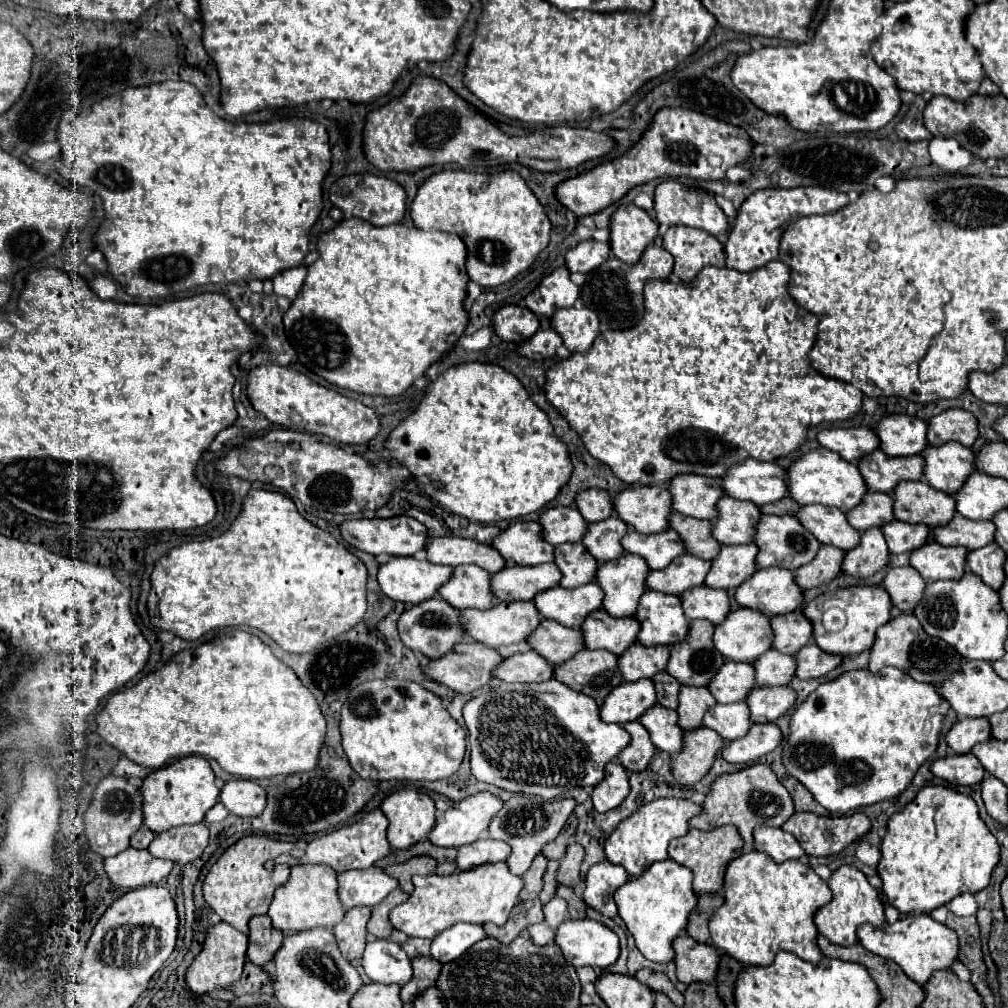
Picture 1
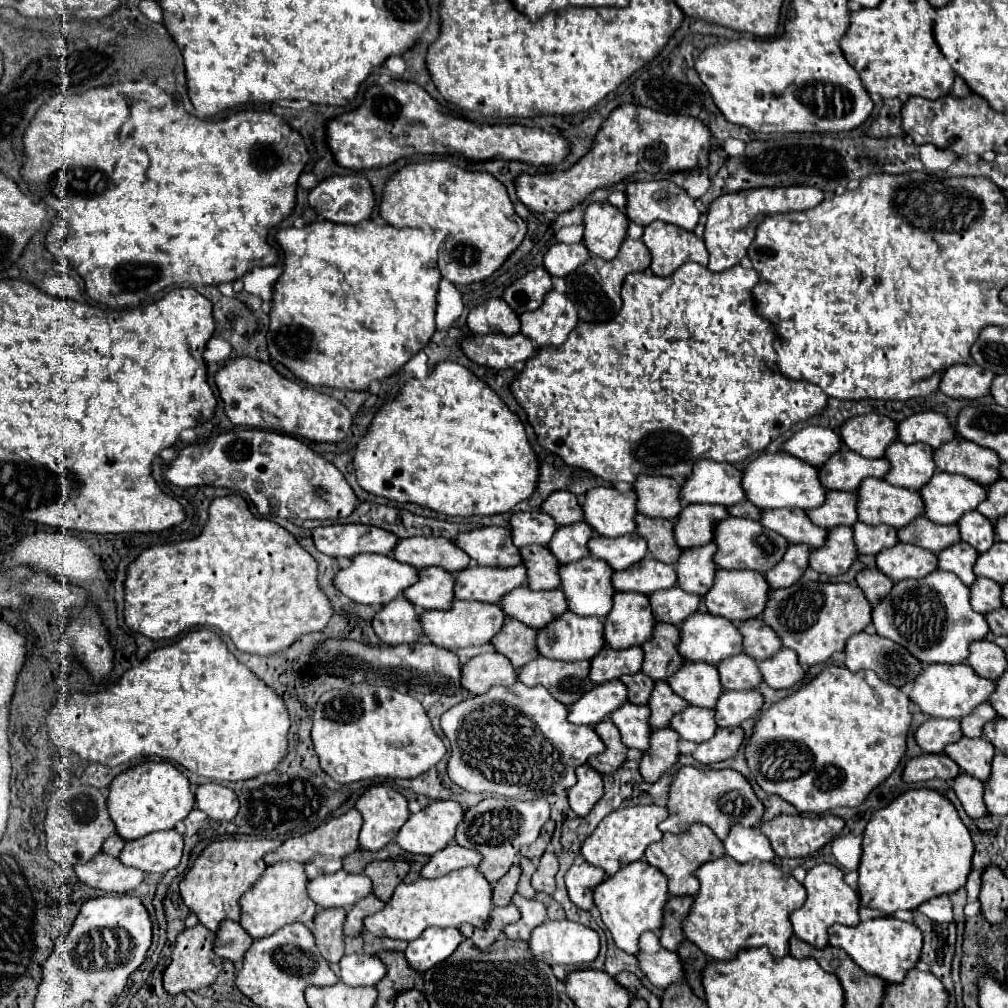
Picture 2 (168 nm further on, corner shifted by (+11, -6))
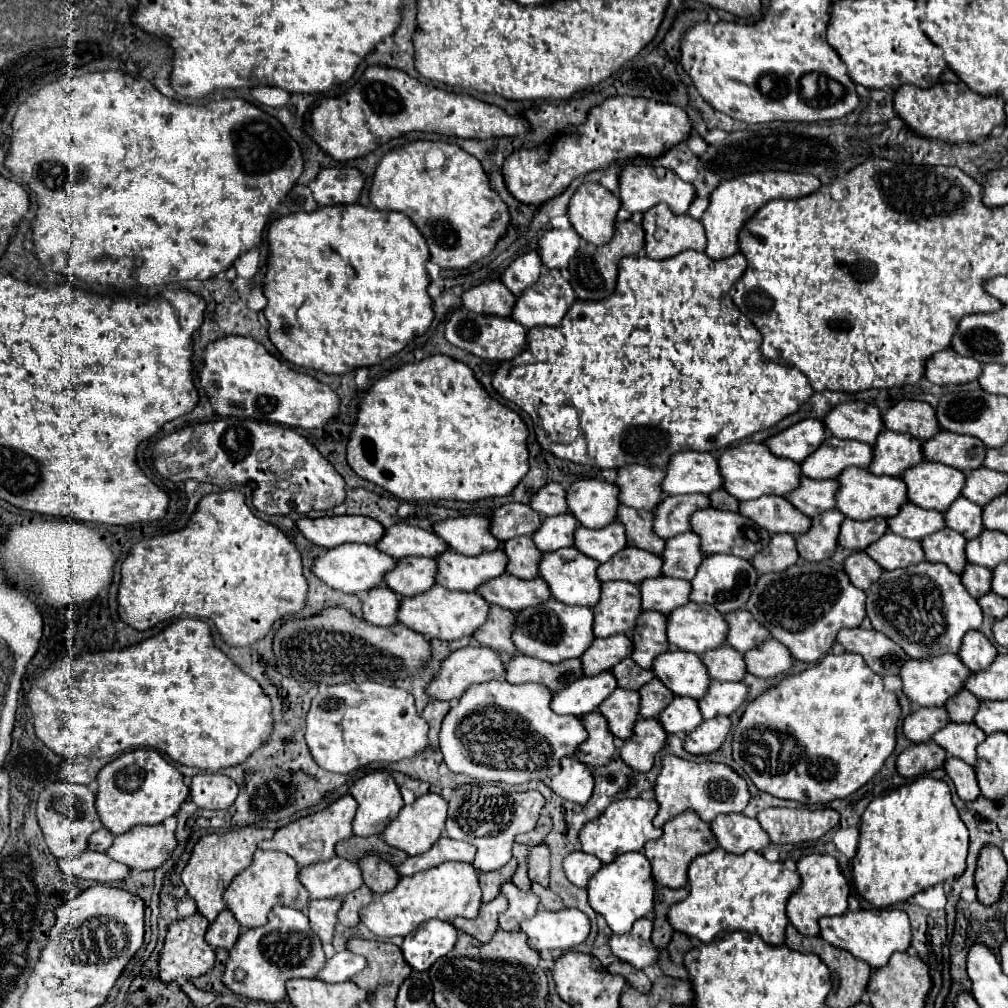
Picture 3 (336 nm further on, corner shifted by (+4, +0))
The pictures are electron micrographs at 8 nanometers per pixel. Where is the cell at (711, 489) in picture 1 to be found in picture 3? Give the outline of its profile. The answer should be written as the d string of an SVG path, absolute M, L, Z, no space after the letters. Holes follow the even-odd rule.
M629 464L617 470L617 486L621 488L619 500L625 506L637 510L655 512L657 504L663 500L661 480L665 478L663 468L653 468L645 464Z

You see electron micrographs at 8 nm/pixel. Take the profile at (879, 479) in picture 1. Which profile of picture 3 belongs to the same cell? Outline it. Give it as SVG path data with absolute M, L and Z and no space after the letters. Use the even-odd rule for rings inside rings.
M829 436L825 444L821 444L821 448L801 464L801 470L807 478L831 480L841 476L841 472L849 466L869 468L871 462L873 450L869 444Z

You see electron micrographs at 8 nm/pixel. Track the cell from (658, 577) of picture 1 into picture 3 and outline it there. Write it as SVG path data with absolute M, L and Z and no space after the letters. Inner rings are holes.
M627 546L609 562L601 564L597 576L601 582L625 580L641 584L641 580L661 576L661 556L653 552L641 552L641 548Z

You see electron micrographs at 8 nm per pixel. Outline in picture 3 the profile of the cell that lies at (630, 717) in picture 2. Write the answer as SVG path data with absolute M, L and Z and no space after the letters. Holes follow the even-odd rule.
M617 688L617 692L613 692L605 702L601 702L599 710L607 718L609 730L617 738L629 740L629 736L633 736L633 724L639 718L639 706L641 706L639 692Z

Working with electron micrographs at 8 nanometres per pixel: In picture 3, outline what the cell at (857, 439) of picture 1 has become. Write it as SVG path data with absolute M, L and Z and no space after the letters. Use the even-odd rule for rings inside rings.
M805 418L787 430L771 436L765 444L773 454L791 458L795 462L803 462L825 442L825 426L817 418Z

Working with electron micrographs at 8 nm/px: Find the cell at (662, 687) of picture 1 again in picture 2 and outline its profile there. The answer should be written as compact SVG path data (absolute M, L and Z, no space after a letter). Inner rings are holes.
M626 674L622 676L624 686L628 688L628 702L632 704L648 704L650 692L654 688L654 680L650 680L646 674Z

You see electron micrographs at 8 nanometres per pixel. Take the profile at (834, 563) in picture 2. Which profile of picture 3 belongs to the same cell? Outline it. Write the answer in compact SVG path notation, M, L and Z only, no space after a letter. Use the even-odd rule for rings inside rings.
M829 510L815 516L811 530L797 536L797 550L801 558L811 562L821 562L831 558L839 546L837 532L841 530L843 520L845 516L841 516L841 512L837 510Z

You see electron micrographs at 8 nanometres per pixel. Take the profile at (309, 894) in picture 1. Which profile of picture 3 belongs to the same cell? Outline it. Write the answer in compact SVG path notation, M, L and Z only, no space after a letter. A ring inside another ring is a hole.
M257 850L251 866L241 874L237 874L229 884L225 892L227 908L233 912L233 916L239 920L243 928L257 928L265 924L269 912L275 906L307 910L311 898L309 898L309 892L305 892L305 888L301 886L301 882L297 882L297 872L299 872L299 864L295 864L291 856L285 856L285 852Z

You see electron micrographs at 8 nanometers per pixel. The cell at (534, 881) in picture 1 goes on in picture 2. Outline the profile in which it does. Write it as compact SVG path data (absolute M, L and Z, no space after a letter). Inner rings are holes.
M514 864L494 886L492 886L492 902L510 902L516 892L516 884L520 878L520 866Z

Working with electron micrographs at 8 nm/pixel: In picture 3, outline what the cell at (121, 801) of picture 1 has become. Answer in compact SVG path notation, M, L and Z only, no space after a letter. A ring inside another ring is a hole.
M55 782L49 784L41 794L37 802L37 820L43 830L45 842L55 858L65 856L81 856L87 850L87 840L93 832L97 832L103 824L97 816L95 808L95 792L87 788L85 784L73 784L73 782Z

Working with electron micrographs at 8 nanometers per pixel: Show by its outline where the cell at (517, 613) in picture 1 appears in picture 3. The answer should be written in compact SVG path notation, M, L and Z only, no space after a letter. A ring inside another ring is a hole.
M435 584L425 594L401 600L399 622L423 634L425 638L459 640L465 636L473 636L477 628L481 628L487 622L489 610L491 610L491 604L487 604L487 600L483 600L483 596L477 592L453 592Z

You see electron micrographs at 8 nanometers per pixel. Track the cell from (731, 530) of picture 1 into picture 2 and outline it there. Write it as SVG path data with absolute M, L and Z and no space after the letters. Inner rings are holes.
M688 504L676 518L674 542L678 546L702 546L710 542L714 522L726 518L728 512L718 504Z

